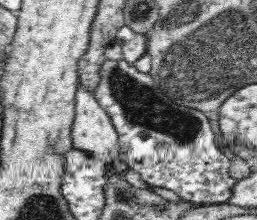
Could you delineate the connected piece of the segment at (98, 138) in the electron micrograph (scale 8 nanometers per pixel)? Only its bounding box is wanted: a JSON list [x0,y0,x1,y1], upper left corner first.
[71,83,118,162]

